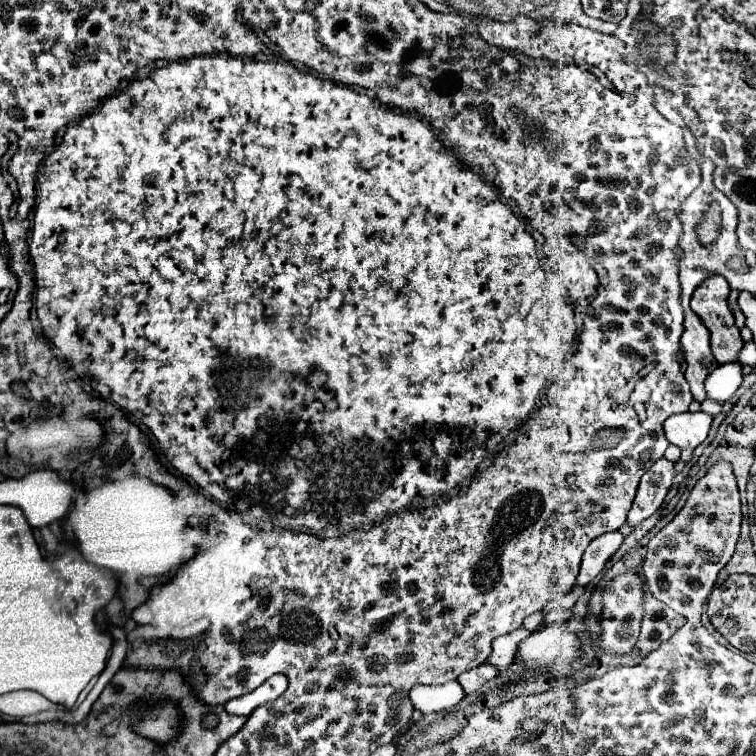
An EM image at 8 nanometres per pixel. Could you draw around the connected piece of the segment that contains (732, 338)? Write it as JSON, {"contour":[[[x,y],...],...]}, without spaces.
{"contour":[[[713,276],[705,280],[691,298],[691,308],[699,314],[711,334],[711,350],[717,364],[737,362],[739,350],[743,348],[733,312],[727,306],[729,290],[731,288],[725,278]]]}

